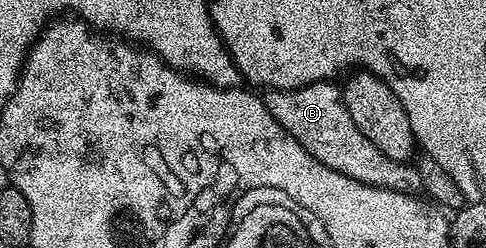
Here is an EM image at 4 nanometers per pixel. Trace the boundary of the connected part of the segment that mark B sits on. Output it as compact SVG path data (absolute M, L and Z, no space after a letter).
M329 80L313 81L299 89L267 89L261 94L264 107L312 159L320 159L324 167L332 167L332 171L340 171L340 175L348 175L348 179L356 179L360 183L368 183L372 187L384 187L388 191L400 191L415 195L423 192L420 175L413 164L388 159L380 147L373 145L356 123L352 123L352 115L348 115L348 107L342 102L342 90L336 84L329 85Z

